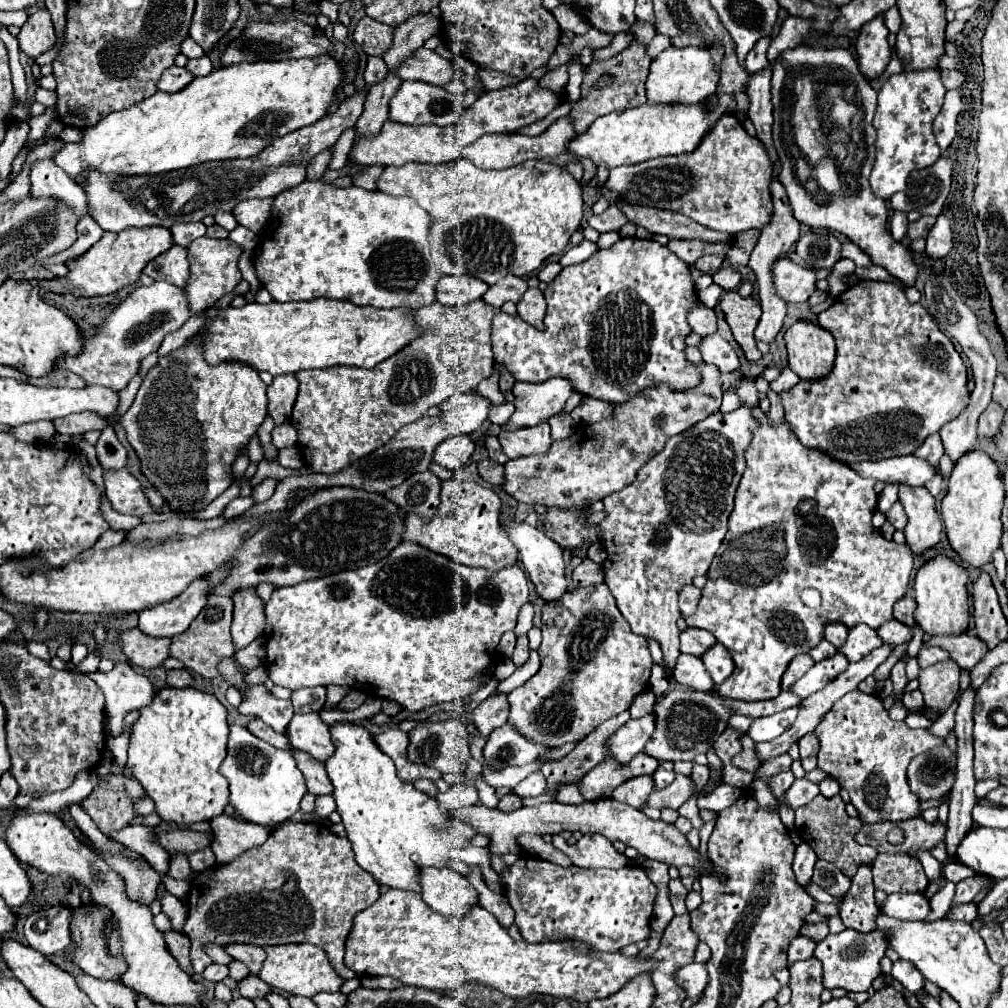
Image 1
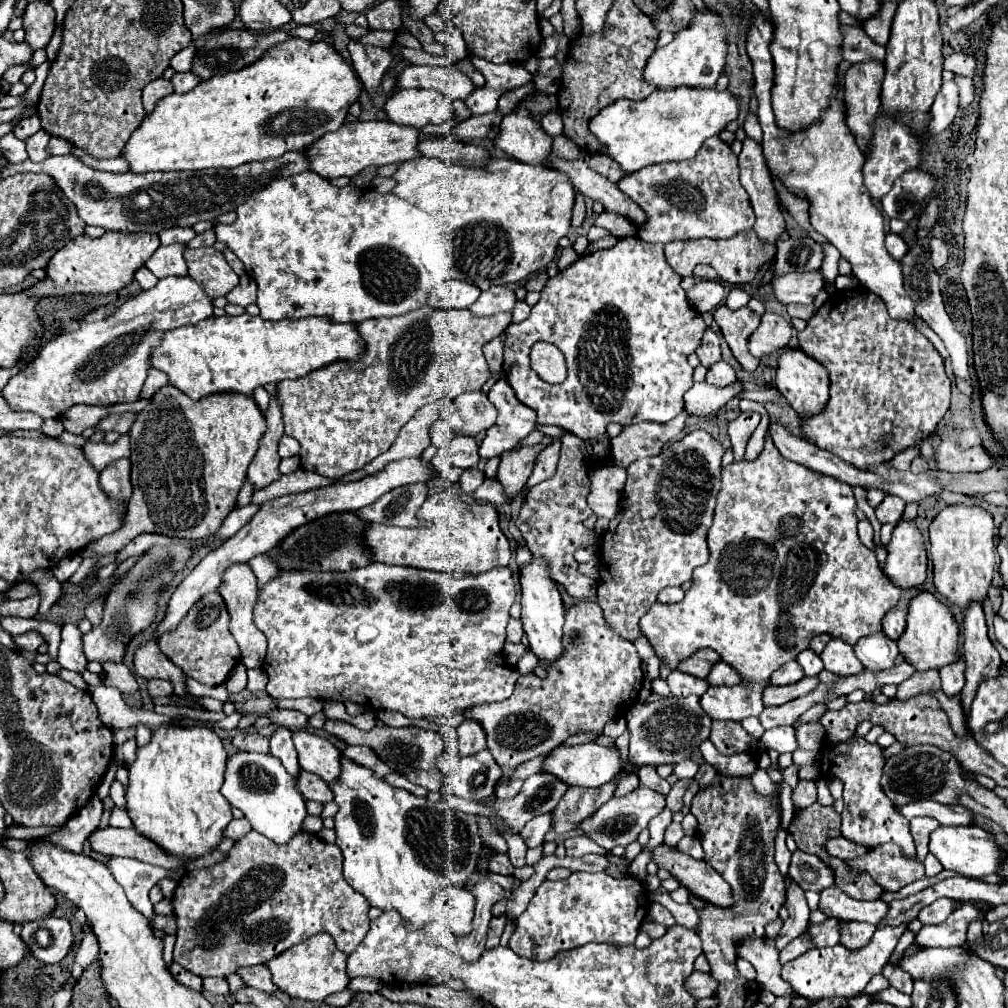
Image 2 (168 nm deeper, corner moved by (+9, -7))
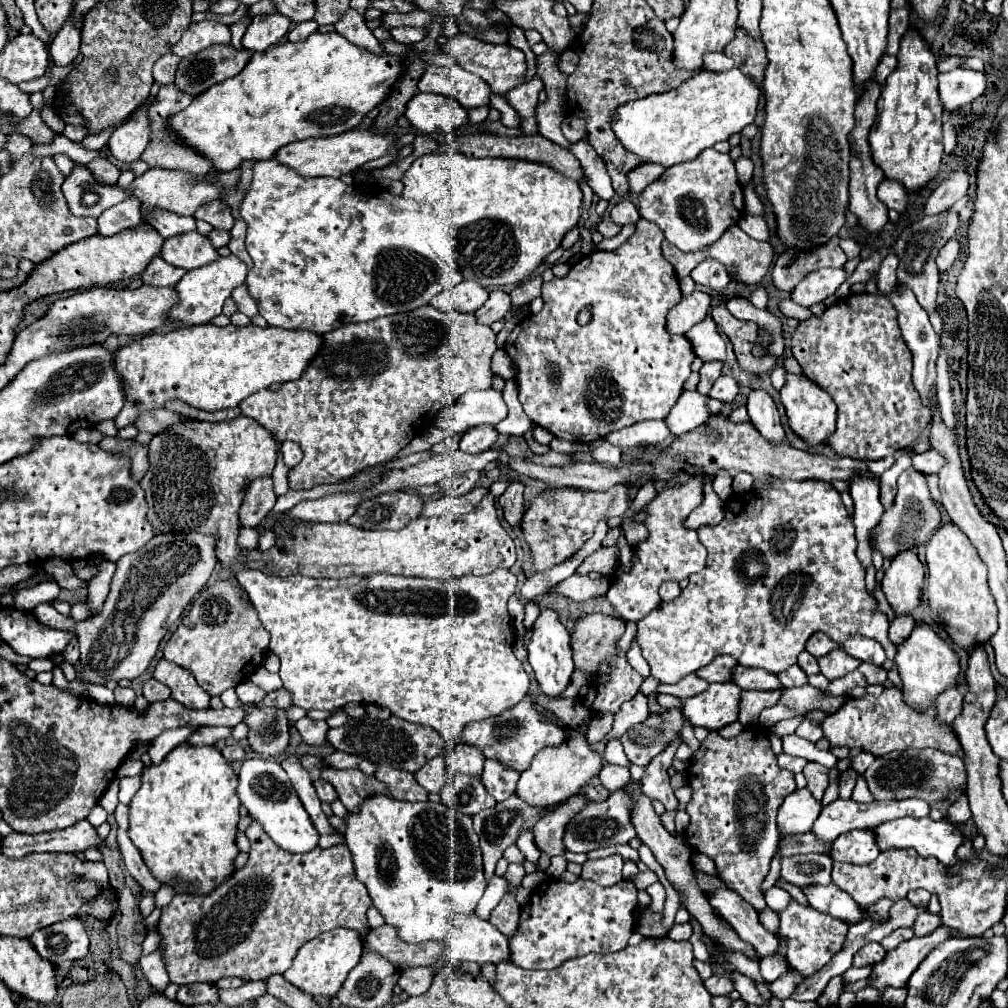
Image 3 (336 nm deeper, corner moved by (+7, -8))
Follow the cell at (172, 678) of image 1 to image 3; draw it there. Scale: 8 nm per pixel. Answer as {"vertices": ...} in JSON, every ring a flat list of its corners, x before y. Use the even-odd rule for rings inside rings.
{"vertices":[[150,678,148,682,144,682,144,698,146,698,148,702,166,700,166,698,170,698,170,688,166,688,166,684]]}

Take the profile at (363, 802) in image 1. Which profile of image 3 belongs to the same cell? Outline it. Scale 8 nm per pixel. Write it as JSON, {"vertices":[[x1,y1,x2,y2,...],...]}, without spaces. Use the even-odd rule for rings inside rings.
{"vertices":[[372,796,362,802,358,814,346,816,344,836,354,858,358,880,366,884,372,904,384,916,386,924,396,928,404,942,422,944,428,940,446,940,448,944,454,916,474,914,474,908,484,894,486,878,478,836,470,816,446,808,442,802,402,802,388,796]]}

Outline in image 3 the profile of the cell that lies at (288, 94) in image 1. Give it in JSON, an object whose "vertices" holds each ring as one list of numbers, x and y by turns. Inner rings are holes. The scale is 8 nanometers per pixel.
{"vertices":[[314,32,304,42,286,42,272,46,264,54,252,54,246,68,238,76,228,78,196,96,186,110,170,116,168,126,182,136,188,146,210,158,216,170,230,172,238,168,242,160,270,160,278,148,290,142,316,136,336,136,358,128,362,118,380,106,392,92,394,82,400,80,400,74,402,56,372,54,366,48,352,44,338,32]]}

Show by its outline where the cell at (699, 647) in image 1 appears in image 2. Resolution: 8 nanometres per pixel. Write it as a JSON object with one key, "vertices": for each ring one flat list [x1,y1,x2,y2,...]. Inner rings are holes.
{"vertices":[[700,649,696,651,694,655,690,655,688,659,682,659,678,663,678,669,684,671,684,673,690,673,690,675,696,675,696,677,702,677,706,679,710,667,720,659,720,655,712,649]]}

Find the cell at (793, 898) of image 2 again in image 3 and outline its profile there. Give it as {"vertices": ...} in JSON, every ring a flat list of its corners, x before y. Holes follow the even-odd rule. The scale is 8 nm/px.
{"vertices":[[780,940,780,954,768,956,768,958,760,960,760,976,768,984,772,984,786,970,788,970,788,964,786,964,786,940]]}

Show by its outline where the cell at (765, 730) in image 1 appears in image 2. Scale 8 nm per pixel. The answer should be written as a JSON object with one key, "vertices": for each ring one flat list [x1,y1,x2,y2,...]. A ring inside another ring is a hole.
{"vertices":[[774,727,764,731,764,735,760,737,760,743,766,749,774,749,778,753,786,753,786,751,796,751,796,737,794,737,794,729,792,727]]}

